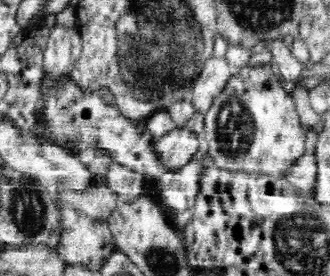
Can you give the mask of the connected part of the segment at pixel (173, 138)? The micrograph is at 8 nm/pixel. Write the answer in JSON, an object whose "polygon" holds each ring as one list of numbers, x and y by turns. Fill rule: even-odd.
{"polygon":[[175,128,167,135,155,140,155,157,171,173,179,171,199,149,196,135,187,128]]}

